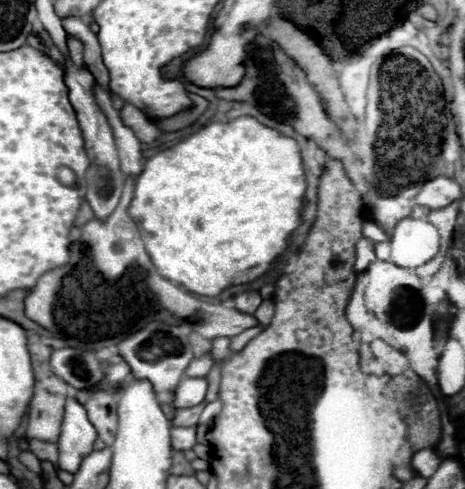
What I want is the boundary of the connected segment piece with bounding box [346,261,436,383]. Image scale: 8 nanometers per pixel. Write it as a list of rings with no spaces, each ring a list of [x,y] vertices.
[[[374,261],[366,271],[358,275],[356,287],[346,307],[346,317],[354,329],[370,331],[374,337],[402,351],[410,361],[410,367],[426,383],[434,383],[436,375],[428,363],[428,349],[434,335],[432,319],[428,317],[422,319],[422,315],[424,315],[424,305],[420,297],[420,277],[416,277],[412,271],[404,267],[386,261]]]

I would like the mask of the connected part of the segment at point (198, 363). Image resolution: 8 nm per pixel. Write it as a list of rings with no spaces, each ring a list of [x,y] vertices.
[[[206,353],[206,355],[202,355],[202,357],[198,357],[198,359],[194,359],[194,361],[190,363],[186,375],[204,377],[204,375],[208,375],[208,371],[212,369],[212,365],[214,365],[214,359],[212,359],[210,353]]]

